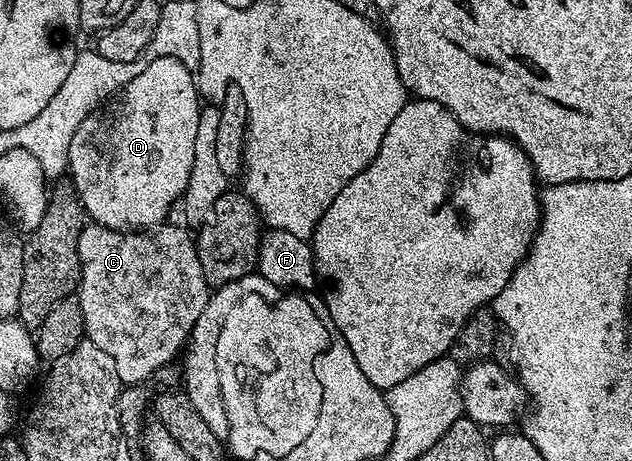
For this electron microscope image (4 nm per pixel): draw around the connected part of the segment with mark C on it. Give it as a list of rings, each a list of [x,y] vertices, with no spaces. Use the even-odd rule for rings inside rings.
[[[88,222],[79,238],[79,260],[81,261],[83,276],[79,279],[77,294],[83,314],[85,337],[89,341],[93,341],[93,345],[97,345],[97,349],[102,349],[105,353],[109,353],[109,357],[113,357],[113,365],[117,365],[117,377],[125,385],[139,383],[142,379],[149,378],[150,375],[154,376],[162,367],[168,366],[172,362],[171,358],[175,354],[178,356],[184,350],[187,340],[191,338],[193,325],[197,325],[197,317],[201,317],[201,309],[205,309],[207,304],[209,284],[201,269],[201,261],[195,248],[196,240],[193,238],[192,232],[186,226],[183,226],[184,228],[167,226],[160,225],[145,231],[114,231],[101,226],[99,223]]]

